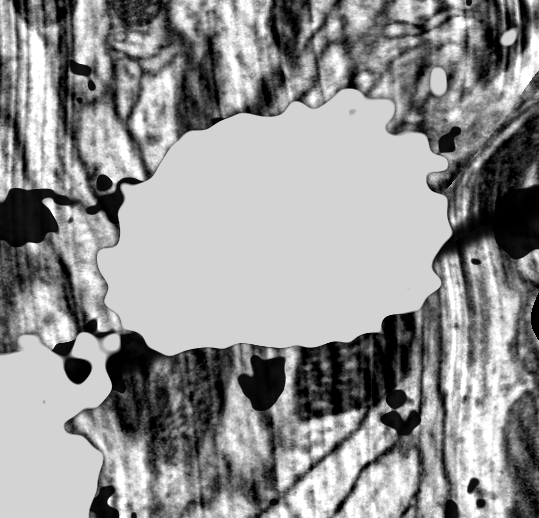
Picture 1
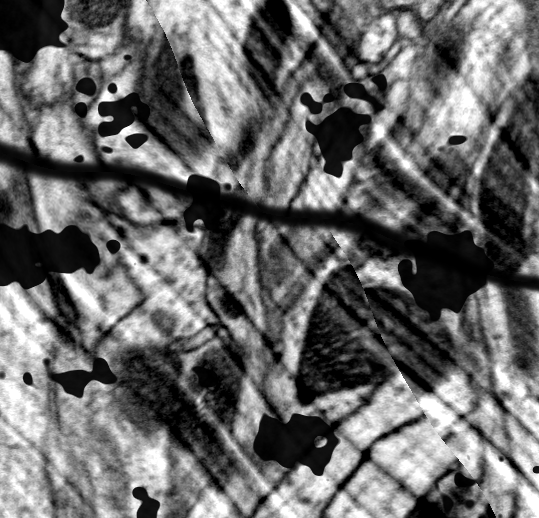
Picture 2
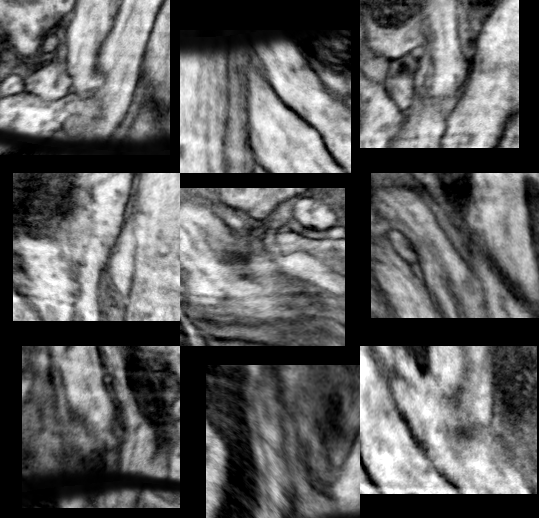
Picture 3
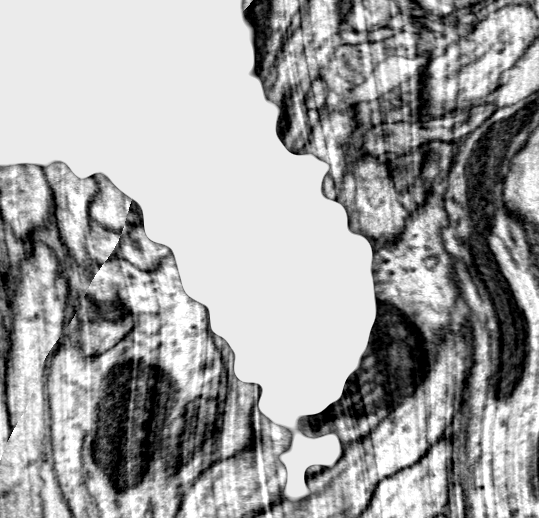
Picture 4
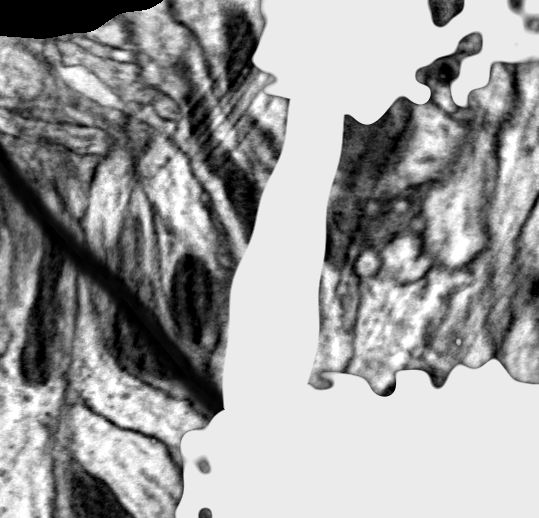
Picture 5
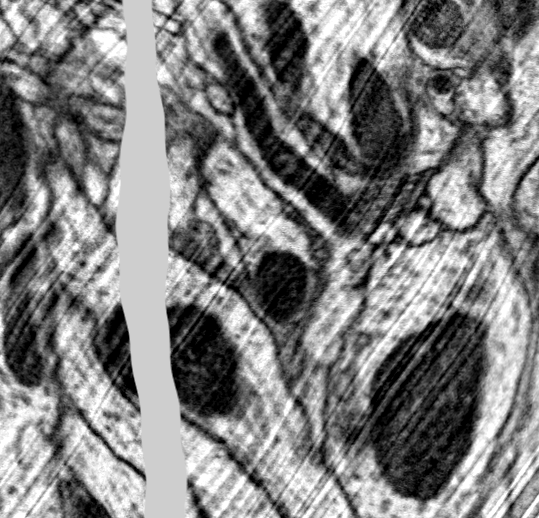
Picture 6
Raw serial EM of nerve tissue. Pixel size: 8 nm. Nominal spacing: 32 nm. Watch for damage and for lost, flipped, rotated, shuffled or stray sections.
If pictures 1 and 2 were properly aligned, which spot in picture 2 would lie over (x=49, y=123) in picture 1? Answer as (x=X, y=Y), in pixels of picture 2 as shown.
(x=6, y=120)

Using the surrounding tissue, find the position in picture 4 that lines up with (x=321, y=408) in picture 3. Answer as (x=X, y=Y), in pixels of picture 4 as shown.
(x=421, y=169)

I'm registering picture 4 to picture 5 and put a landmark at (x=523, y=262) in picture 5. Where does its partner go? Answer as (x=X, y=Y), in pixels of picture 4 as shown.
(x=47, y=228)

